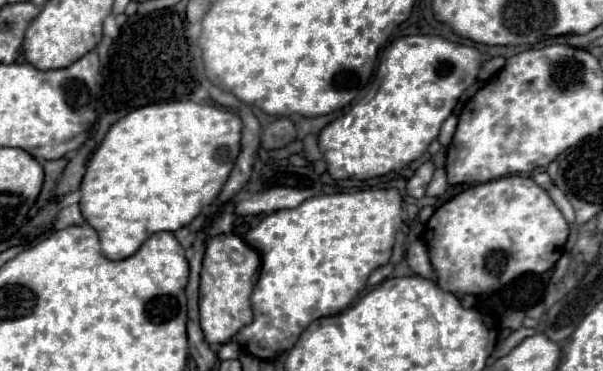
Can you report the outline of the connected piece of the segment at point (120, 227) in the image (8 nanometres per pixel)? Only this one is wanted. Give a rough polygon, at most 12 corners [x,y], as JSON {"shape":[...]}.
{"shape":[[215,105],[139,107],[107,131],[81,213],[107,259],[189,225],[239,155]]}

